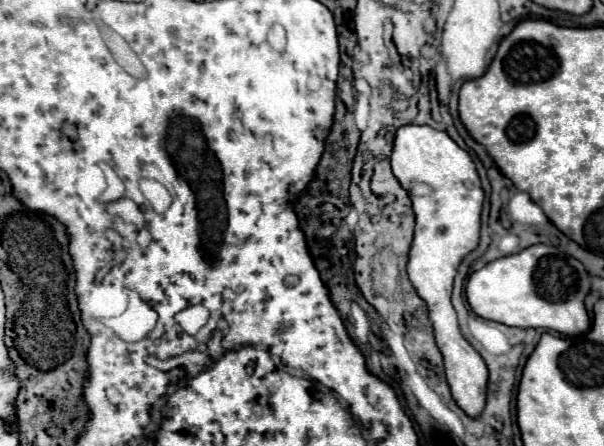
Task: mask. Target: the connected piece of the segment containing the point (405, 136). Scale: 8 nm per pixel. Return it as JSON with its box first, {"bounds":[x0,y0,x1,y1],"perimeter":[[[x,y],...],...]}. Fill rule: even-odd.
{"bounds":[393,126,489,418],"perimeter":[[[401,126],[395,136],[393,174],[409,192],[415,212],[415,238],[409,252],[407,272],[417,294],[427,302],[435,340],[445,360],[445,374],[457,406],[477,418],[487,404],[489,370],[479,352],[463,338],[457,314],[451,306],[451,288],[465,254],[479,244],[483,190],[471,156],[461,150],[445,132],[429,126]]]}

